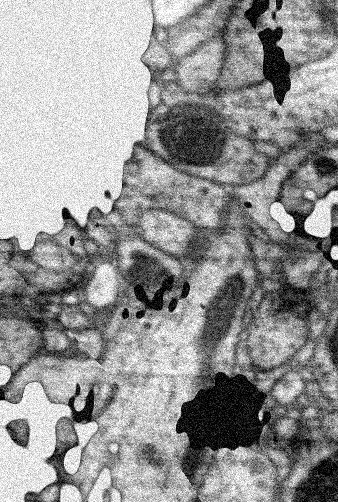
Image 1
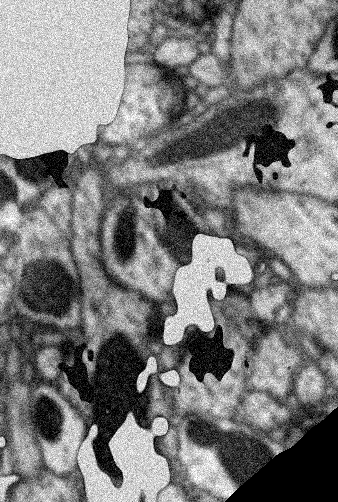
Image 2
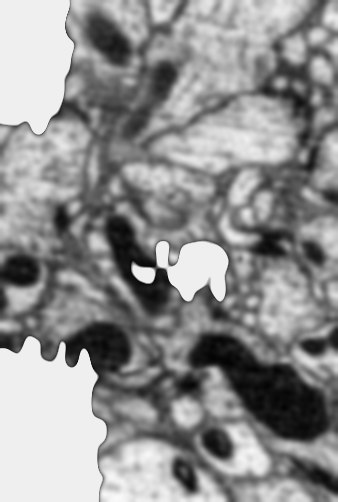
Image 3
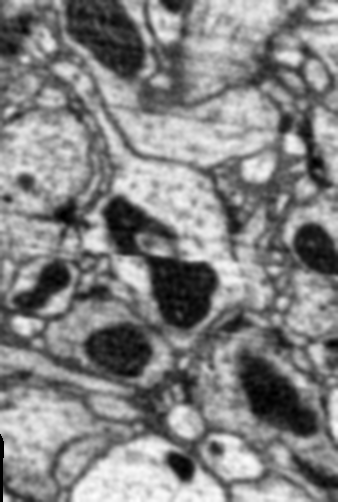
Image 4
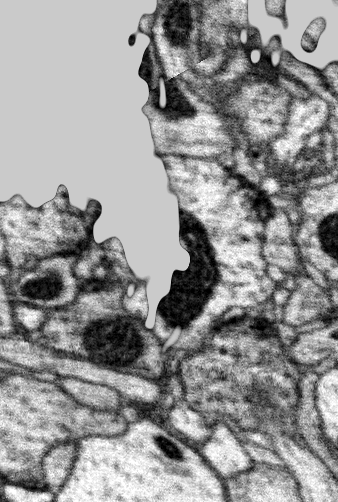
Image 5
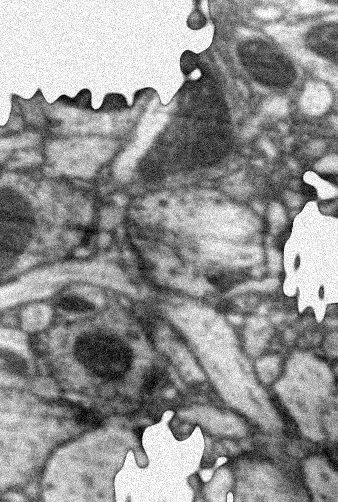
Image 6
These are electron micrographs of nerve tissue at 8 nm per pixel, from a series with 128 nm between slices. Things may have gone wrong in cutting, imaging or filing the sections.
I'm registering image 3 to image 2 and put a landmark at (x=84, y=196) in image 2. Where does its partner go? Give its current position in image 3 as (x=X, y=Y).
(x=73, y=254)

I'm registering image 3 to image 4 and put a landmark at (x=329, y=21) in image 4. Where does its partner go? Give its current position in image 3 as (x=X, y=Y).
(x=329, y=24)

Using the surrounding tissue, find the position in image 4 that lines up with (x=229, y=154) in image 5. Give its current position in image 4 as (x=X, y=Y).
(x=205, y=159)

